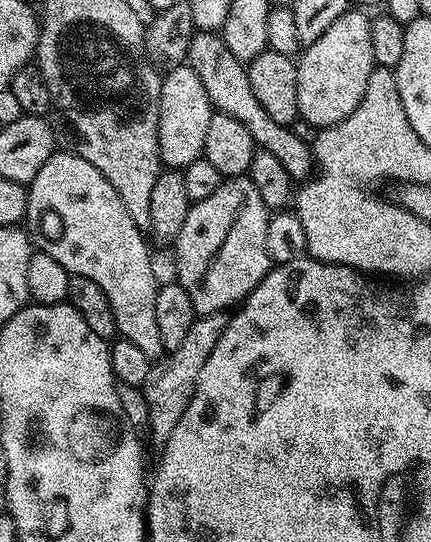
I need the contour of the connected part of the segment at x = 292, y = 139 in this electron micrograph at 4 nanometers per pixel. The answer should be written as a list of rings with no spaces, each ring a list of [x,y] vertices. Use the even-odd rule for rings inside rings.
[[[196,31],[191,38],[191,49],[187,55],[190,67],[195,69],[197,78],[205,85],[205,94],[209,94],[209,102],[212,109],[224,112],[244,123],[249,134],[253,134],[256,145],[262,151],[273,154],[285,170],[289,170],[292,181],[302,182],[313,172],[313,148],[312,145],[301,142],[290,126],[281,122],[273,122],[269,114],[257,102],[257,94],[253,94],[253,86],[249,86],[249,78],[244,61],[233,58],[229,54],[229,46],[225,46],[222,35],[213,32]]]

